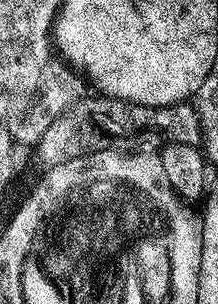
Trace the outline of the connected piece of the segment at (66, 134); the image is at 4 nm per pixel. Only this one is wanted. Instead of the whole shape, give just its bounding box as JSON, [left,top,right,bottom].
[37,96,200,168]

